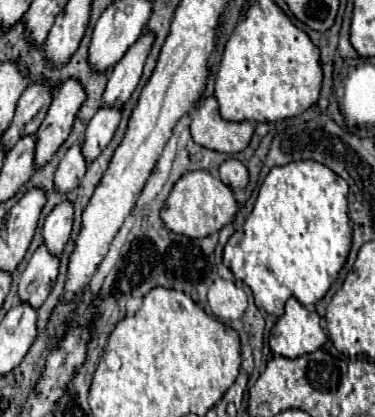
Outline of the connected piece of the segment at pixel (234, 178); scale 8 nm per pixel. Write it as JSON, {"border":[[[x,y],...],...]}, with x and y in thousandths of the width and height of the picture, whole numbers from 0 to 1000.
{"border":[[[613,379],[587,398],[587,432],[619,456],[645,456],[661,441],[661,408],[640,384]]]}

